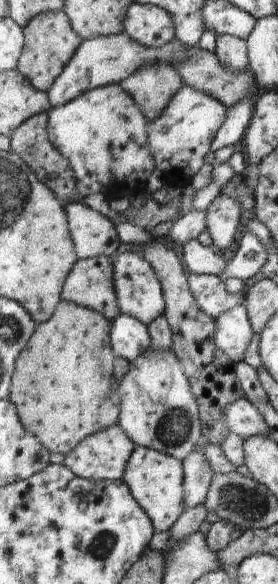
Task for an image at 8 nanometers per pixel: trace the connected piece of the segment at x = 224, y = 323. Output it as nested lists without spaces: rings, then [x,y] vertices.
[[[238,305],[217,319],[216,345],[230,360],[240,362],[252,342],[254,334],[245,305]]]

